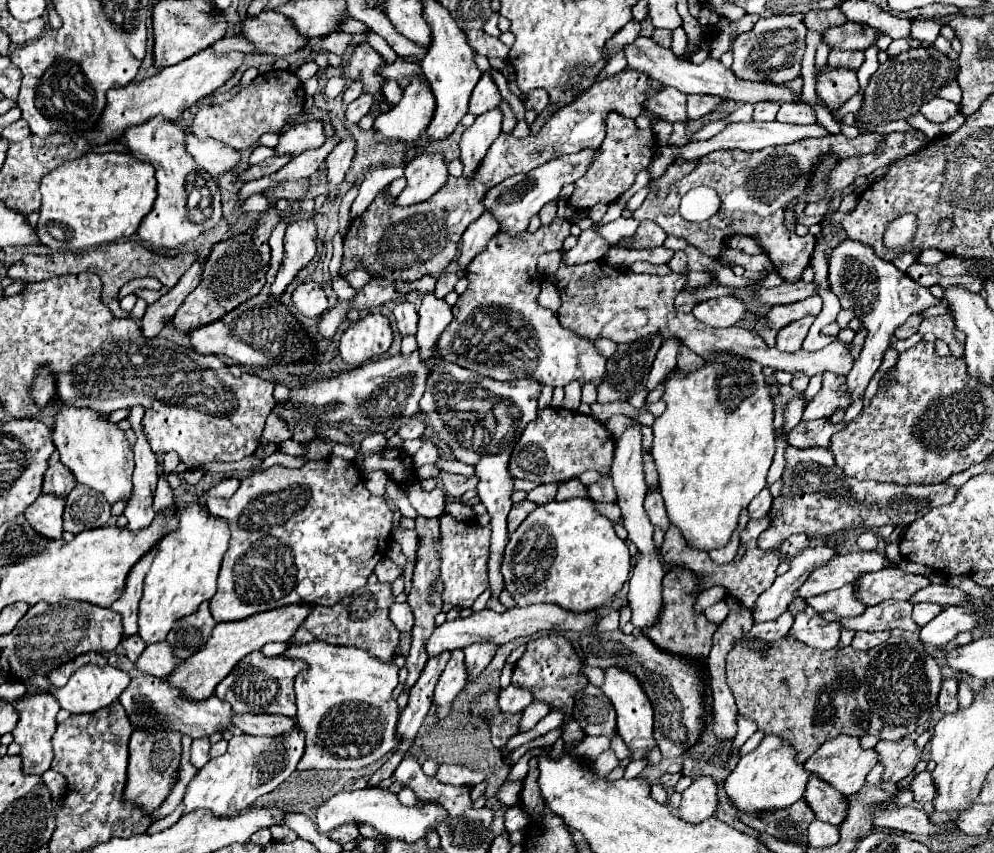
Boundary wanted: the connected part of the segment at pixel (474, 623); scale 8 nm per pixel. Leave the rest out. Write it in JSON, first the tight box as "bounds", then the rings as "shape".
{"bounds":[425,602,601,658],"shape":[[[549,602],[525,606],[525,608],[511,608],[503,614],[497,614],[493,610],[481,610],[471,614],[469,618],[457,618],[453,622],[445,622],[433,630],[429,640],[425,642],[425,652],[429,658],[435,658],[443,654],[445,650],[465,648],[475,642],[495,642],[495,644],[507,644],[515,638],[527,638],[539,632],[553,632],[553,630],[585,630],[595,628],[597,618],[601,616],[601,610],[595,610],[593,614],[569,614],[569,610],[561,610],[561,606],[553,606]]]}

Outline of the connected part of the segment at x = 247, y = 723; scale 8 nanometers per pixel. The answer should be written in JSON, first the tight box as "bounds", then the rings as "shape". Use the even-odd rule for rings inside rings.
{"bounds":[233,714,295,736],"shape":[[[233,714],[233,726],[251,736],[279,736],[291,732],[295,720],[277,714]]]}

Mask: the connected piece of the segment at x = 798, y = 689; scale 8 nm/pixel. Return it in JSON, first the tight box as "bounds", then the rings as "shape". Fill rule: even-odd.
{"bounds":[727,636,941,762],"shape":[[[783,636],[777,642],[769,644],[767,654],[765,652],[757,654],[749,650],[751,642],[755,640],[745,640],[727,654],[727,684],[737,700],[737,710],[741,716],[755,720],[759,730],[763,730],[765,734],[777,734],[789,740],[795,746],[797,758],[801,762],[813,756],[813,752],[817,752],[823,742],[839,734],[857,736],[857,738],[873,734],[879,736],[881,740],[905,738],[931,718],[931,710],[937,704],[941,670],[935,658],[925,650],[925,644],[919,642],[917,636],[901,636],[901,638],[891,636],[885,644],[867,652],[853,650],[851,646],[817,650],[801,642],[795,642],[789,636]]]}

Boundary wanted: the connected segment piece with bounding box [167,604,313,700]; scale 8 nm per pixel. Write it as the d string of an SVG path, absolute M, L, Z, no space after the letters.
M283 606L277 610L261 612L251 618L245 618L241 622L221 622L213 628L211 638L207 640L207 646L187 658L181 666L175 668L175 672L167 678L173 686L181 688L189 698L201 700L209 698L215 692L215 686L233 670L233 666L247 656L253 650L261 650L267 642L289 642L289 638L295 634L297 626L307 618L313 606Z

